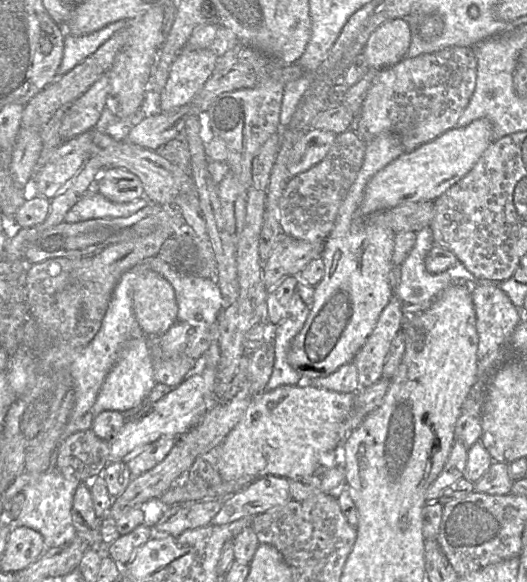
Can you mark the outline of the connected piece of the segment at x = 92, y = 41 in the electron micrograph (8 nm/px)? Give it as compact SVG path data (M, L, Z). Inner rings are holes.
M116 21L89 35L74 36L66 34L63 59L57 77L67 74L95 53L115 32L123 29L126 24L127 21Z

